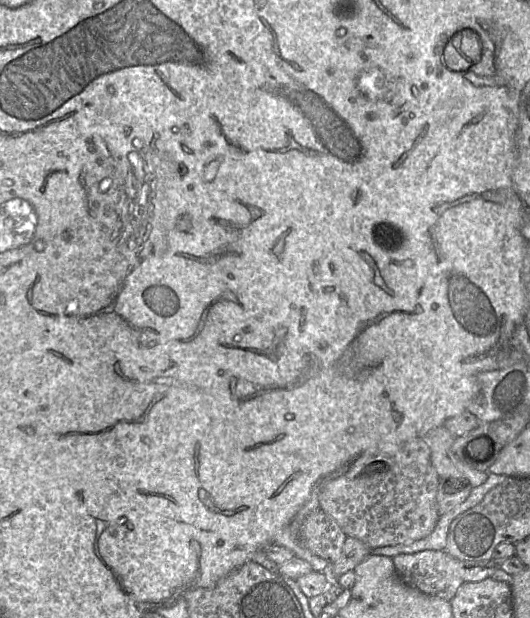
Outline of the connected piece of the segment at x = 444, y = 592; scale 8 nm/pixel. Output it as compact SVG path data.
M445 550L400 554L393 558L398 577L420 592L451 601L463 585L463 562Z

